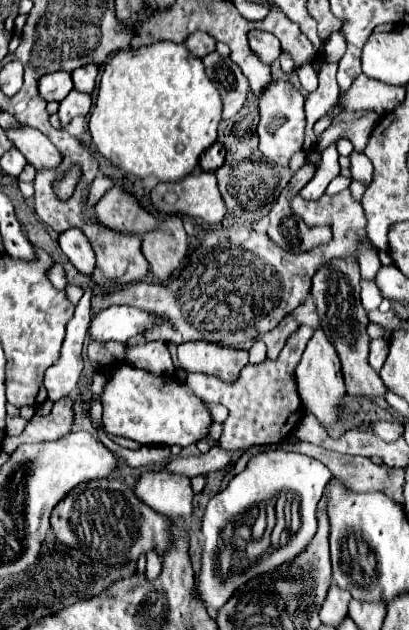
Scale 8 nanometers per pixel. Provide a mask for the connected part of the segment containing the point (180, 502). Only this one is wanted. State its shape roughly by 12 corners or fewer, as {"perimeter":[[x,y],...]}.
{"perimeter":[[147,472],[135,494],[165,516],[193,512],[191,478]]}

